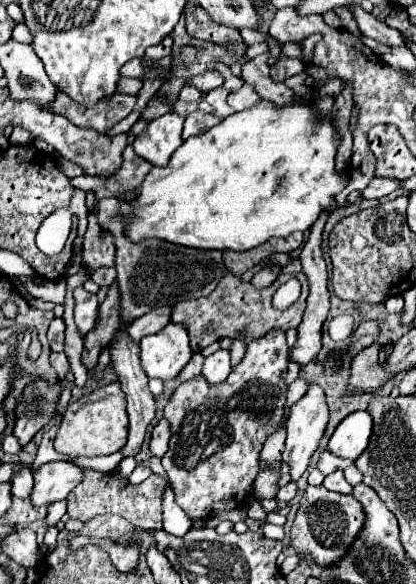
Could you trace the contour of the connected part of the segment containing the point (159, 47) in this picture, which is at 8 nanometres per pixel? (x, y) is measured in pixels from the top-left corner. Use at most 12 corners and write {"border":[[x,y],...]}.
{"border":[[169,36],[161,44],[147,48],[145,56],[161,60],[171,54],[173,40]]}

